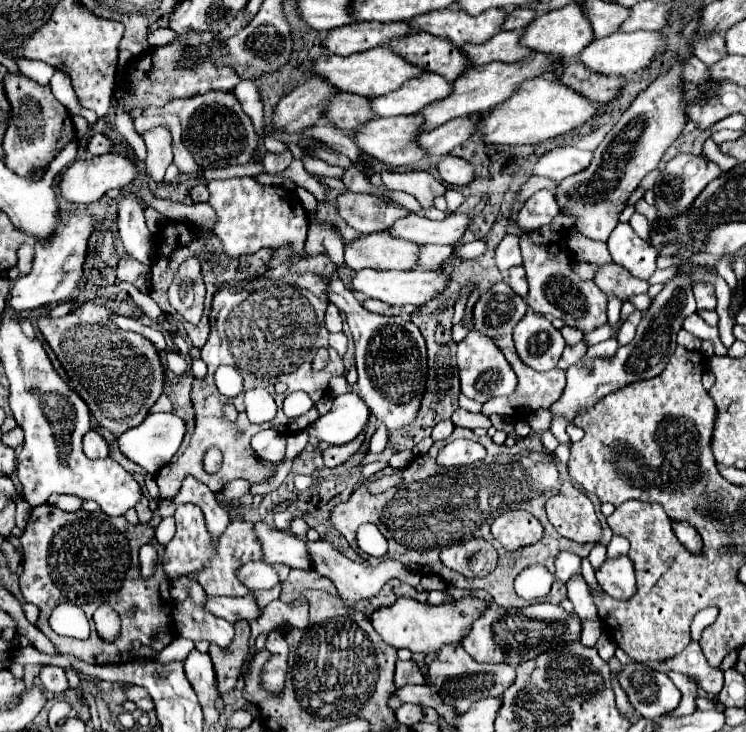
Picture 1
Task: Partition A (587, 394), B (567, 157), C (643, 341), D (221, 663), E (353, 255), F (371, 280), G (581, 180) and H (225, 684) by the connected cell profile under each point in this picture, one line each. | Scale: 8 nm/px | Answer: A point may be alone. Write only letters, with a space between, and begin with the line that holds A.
A C
B
D H
E
F
G

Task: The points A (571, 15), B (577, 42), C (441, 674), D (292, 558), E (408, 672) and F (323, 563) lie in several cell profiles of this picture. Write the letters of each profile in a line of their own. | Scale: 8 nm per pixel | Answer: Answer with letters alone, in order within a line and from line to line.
A B
C
D
E
F

